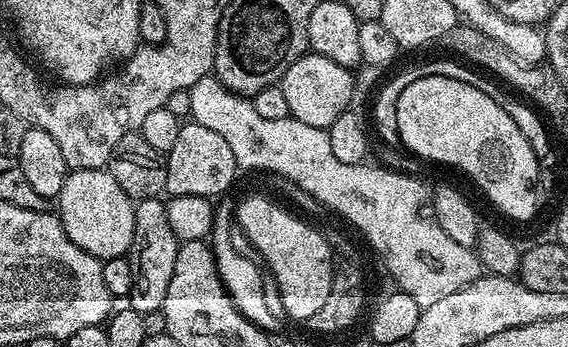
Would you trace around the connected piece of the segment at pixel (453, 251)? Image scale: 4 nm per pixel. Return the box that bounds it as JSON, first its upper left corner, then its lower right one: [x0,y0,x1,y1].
[188,77,483,307]

